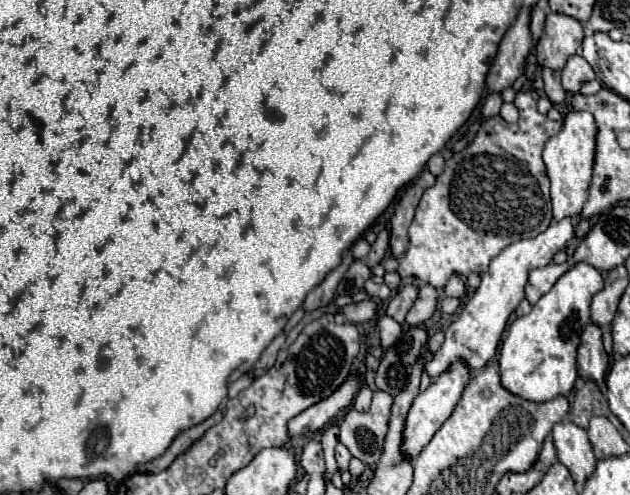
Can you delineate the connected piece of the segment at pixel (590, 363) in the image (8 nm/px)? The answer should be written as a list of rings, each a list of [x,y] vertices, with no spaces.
[[[590,322],[582,334],[582,342],[578,348],[578,368],[582,378],[590,378],[594,382],[606,376],[608,354],[602,346],[602,328],[594,322]]]

